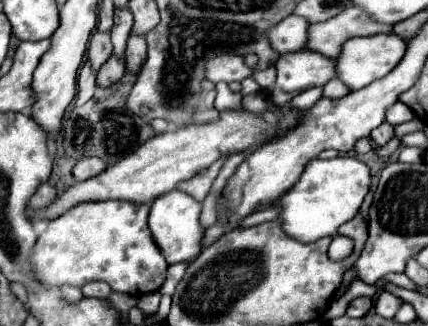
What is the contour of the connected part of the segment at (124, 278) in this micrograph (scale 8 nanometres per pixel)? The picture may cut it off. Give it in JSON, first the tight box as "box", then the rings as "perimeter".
{"box":[33,201,167,297],"perimeter":[[[93,201],[79,203],[71,207],[65,215],[49,221],[47,229],[39,235],[33,247],[33,271],[41,283],[49,285],[77,285],[83,287],[89,281],[105,281],[113,291],[127,293],[133,297],[141,297],[145,293],[159,291],[167,277],[167,261],[161,255],[157,243],[153,243],[153,235],[149,235],[147,215],[151,211],[151,203],[117,203],[117,201]]]}

